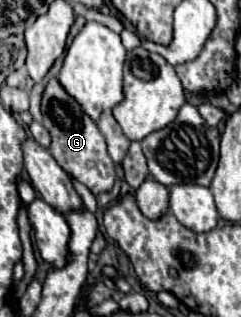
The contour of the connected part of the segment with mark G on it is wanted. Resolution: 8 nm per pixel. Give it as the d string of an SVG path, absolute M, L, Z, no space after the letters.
M49 80L45 94L43 94L43 102L41 102L41 112L43 112L43 126L51 134L49 152L57 160L57 164L71 178L85 184L93 192L93 196L97 196L101 192L109 192L115 184L115 164L109 160L109 154L105 148L105 138L101 136L97 124L61 88L59 80Z

